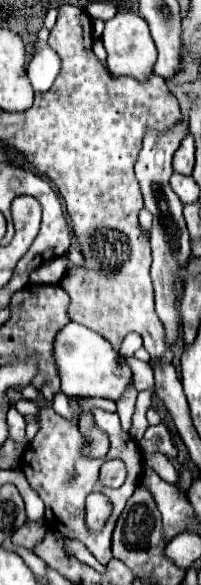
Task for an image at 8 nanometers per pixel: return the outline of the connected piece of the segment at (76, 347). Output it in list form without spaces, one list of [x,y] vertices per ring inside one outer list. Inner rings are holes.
[[[69,323],[55,337],[55,365],[59,367],[61,391],[67,397],[105,397],[117,401],[125,389],[131,385],[131,369],[123,357],[115,353],[115,349],[105,341],[99,333],[93,333],[85,325]]]

